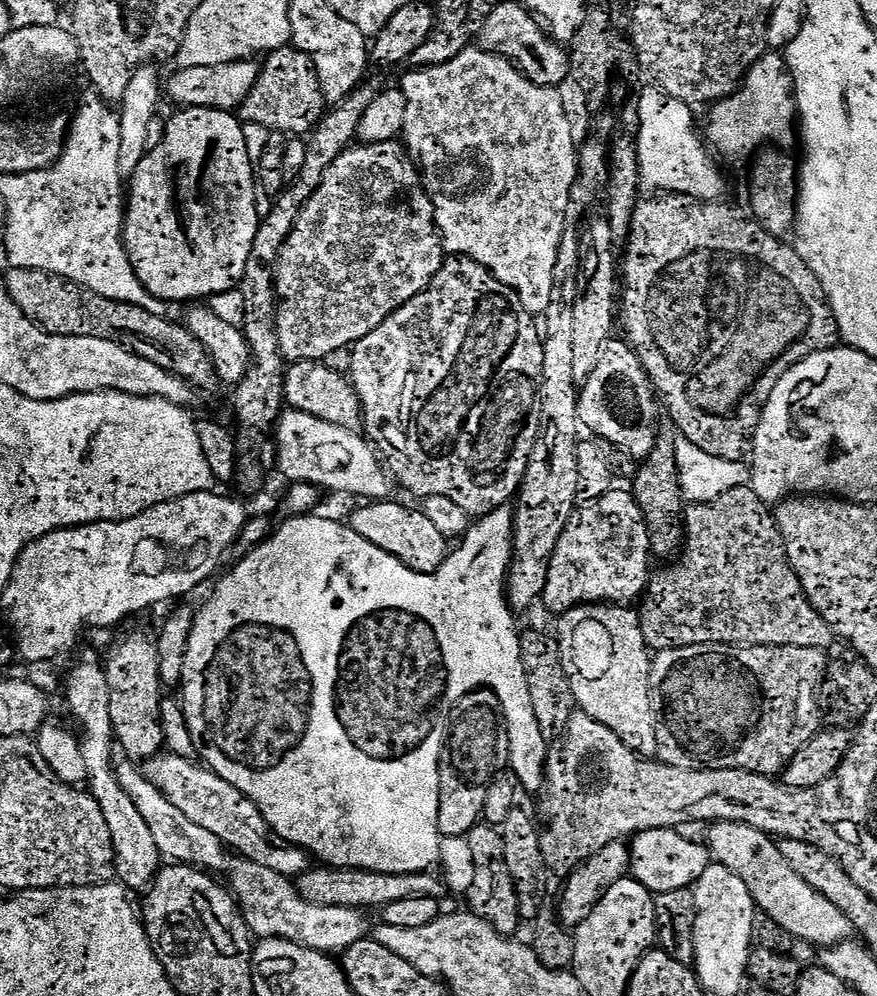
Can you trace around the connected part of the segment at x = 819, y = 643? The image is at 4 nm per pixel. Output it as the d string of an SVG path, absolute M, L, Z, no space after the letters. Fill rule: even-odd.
M751 486L726 490L726 494L710 502L689 503L683 509L680 561L661 572L651 573L646 598L638 604L638 619L645 645L689 648L695 644L765 644L828 650L834 643L832 628L804 598L800 583L788 565L788 557L774 535L773 525L764 521L764 511L765 505L756 497Z

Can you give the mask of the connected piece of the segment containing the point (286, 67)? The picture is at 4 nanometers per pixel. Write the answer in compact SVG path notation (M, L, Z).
M285 46L267 53L263 60L264 65L261 63L258 68L255 87L238 105L239 119L245 125L257 124L260 128L268 128L264 130L272 134L307 133L308 119L317 115L316 107L322 104L316 73L307 56L296 48Z

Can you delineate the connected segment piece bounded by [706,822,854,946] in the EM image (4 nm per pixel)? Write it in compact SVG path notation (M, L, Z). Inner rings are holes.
M713 823L712 828L708 832L708 842L706 848L711 853L711 859L717 864L721 864L723 868L729 868L735 876L740 878L749 895L752 896L753 905L757 909L760 908L765 917L773 920L777 927L797 941L805 940L808 944L818 944L817 946L829 946L839 944L841 941L847 941L853 935L854 929L849 924L848 919L841 914L826 898L822 898L810 887L808 883L799 876L795 870L791 868L780 857L780 849L774 843L773 837L767 836L765 832L754 830L745 824L722 824Z

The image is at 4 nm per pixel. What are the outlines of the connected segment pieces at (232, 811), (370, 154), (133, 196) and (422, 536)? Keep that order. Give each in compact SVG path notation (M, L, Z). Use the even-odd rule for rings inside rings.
M159 754L153 756L146 764L148 781L164 795L164 797L178 810L182 810L194 823L204 830L209 830L216 837L224 841L229 849L235 850L250 862L258 862L258 866L266 866L275 876L297 878L310 868L310 857L303 848L293 848L291 844L275 842L271 844L260 833L263 816L252 800L246 799L230 783L218 778L215 772L191 759ZM260 827L260 828L259 828Z
M391 140L376 144L357 143L349 146L344 152L334 158L334 162L328 165L324 171L324 177L320 184L313 189L311 196L305 201L304 207L296 215L296 224L292 232L286 238L284 245L280 247L280 259L274 264L274 289L275 289L275 323L274 327L280 347L280 355L285 361L295 362L297 360L323 361L324 356L331 352L340 352L353 344L357 344L366 334L370 334L387 316L394 314L403 304L410 302L421 290L431 282L442 263L442 241L436 230L434 217L427 207L416 209L412 205L412 192L408 187L417 183L418 174L414 169L411 159L406 158L406 152L399 143Z
M184 108L177 112L180 113L165 126L164 137L161 138L160 144L153 143L144 153L137 167L130 172L132 189L128 192L128 208L126 204L126 211L122 216L122 245L128 262L140 285L161 302L200 300L203 296L204 300L235 289L238 281L243 277L244 268L248 265L252 243L258 234L262 219L262 212L256 209L256 196L252 193L254 164L250 159L250 152L248 156L248 144L244 141L245 129L241 121L231 111L219 108Z
M364 502L361 508L352 512L350 527L354 534L366 538L378 550L386 550L398 562L402 562L415 572L436 572L444 565L444 557L450 551L446 537L439 533L430 520L415 507L407 508L404 504L388 504L389 502Z

